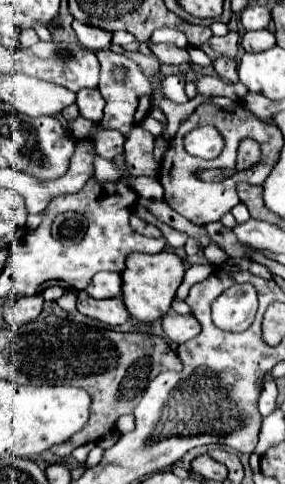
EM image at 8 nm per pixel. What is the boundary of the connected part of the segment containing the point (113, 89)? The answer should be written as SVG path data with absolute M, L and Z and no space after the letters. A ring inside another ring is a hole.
M102 49L96 53L98 61L100 61L100 83L98 89L102 93L102 97L106 97L106 107L104 107L104 117L100 121L102 127L110 127L110 129L118 129L118 131L130 131L136 125L136 113L140 109L140 105L144 105L144 111L140 111L140 119L144 119L144 115L150 111L152 107L152 83L150 79L142 73L140 65L136 61L132 61L128 55L124 53L114 53L110 49ZM116 65L122 65L128 69L128 81L124 85L118 85L112 79L112 69Z

